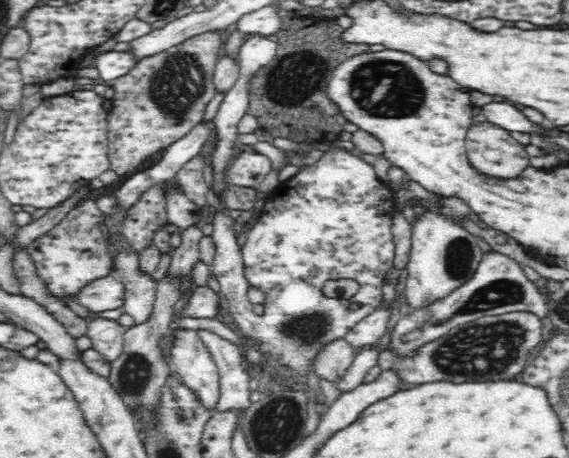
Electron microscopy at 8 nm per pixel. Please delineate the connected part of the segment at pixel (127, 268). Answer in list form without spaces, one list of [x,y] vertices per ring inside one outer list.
[[[125,249],[120,251],[118,259],[118,271],[113,278],[125,287],[123,313],[130,314],[135,323],[144,321],[144,318],[151,312],[154,299],[156,282],[149,275],[139,275],[135,269],[138,257],[129,255]]]

